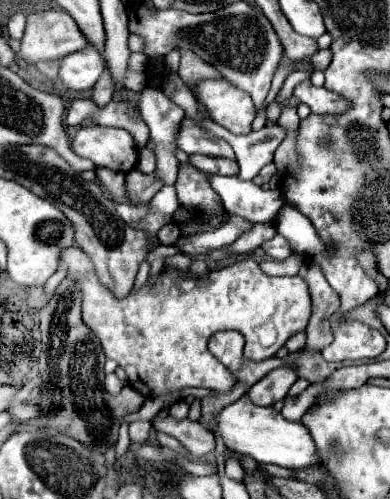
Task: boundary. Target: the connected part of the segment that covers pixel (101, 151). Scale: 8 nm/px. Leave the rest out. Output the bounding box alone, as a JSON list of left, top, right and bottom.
[73,128,137,172]

